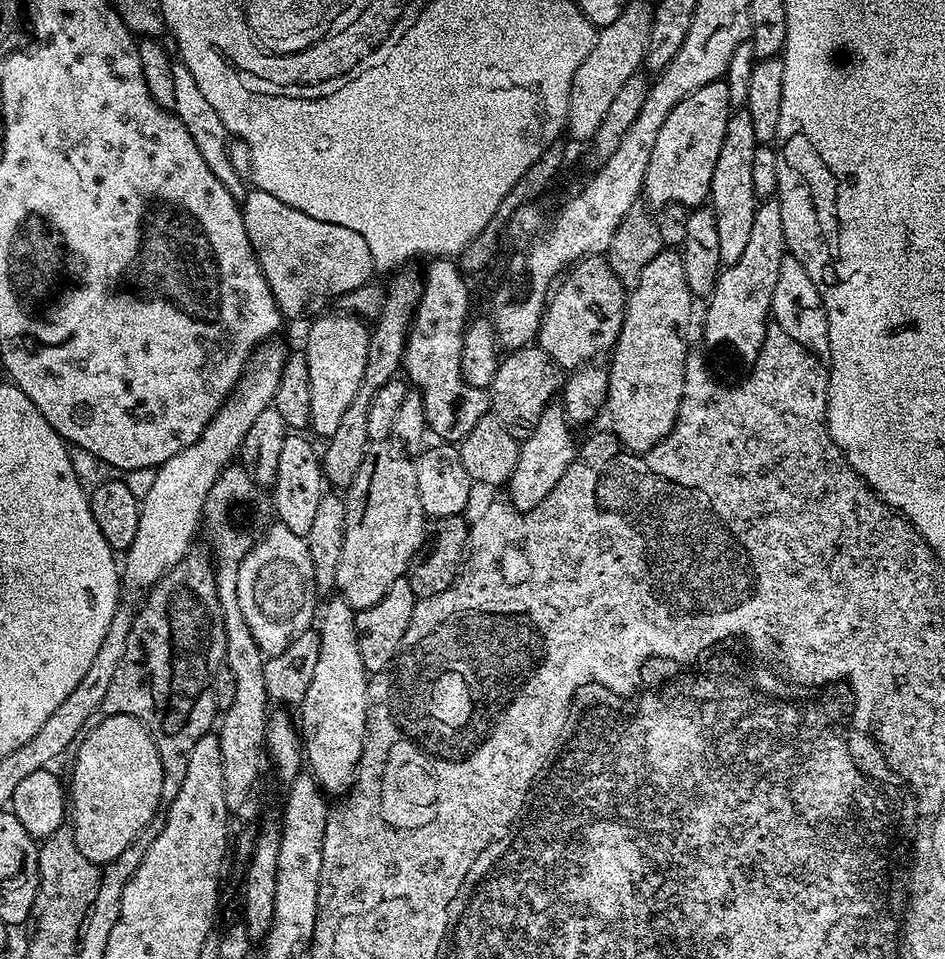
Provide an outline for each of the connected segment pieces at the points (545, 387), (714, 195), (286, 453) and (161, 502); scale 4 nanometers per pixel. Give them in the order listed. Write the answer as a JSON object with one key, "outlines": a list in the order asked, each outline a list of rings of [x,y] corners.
{"outlines":[[[[539,346],[511,349],[501,359],[492,379],[490,412],[506,426],[517,442],[523,442],[538,426],[546,406],[557,399],[562,388],[562,370]]],[[[747,107],[737,108],[729,115],[726,122],[726,138],[722,138],[722,150],[718,153],[718,163],[714,165],[714,178],[710,193],[710,207],[718,222],[718,254],[721,265],[727,266],[738,262],[746,250],[750,238],[750,229],[754,226],[754,214],[758,203],[754,194],[753,163],[754,150],[757,146],[754,138],[754,121],[751,120]]],[[[290,434],[282,442],[278,457],[278,474],[270,492],[274,505],[274,516],[279,523],[286,525],[294,534],[305,538],[310,534],[318,511],[318,502],[326,495],[326,481],[322,467],[322,456],[304,434]]],[[[276,343],[256,349],[232,395],[225,400],[206,430],[202,430],[198,442],[178,450],[174,458],[156,469],[154,486],[150,494],[140,501],[138,534],[134,534],[134,542],[122,556],[122,584],[125,589],[151,589],[171,568],[178,566],[193,547],[192,539],[196,536],[196,528],[198,532],[201,527],[210,486],[214,486],[221,470],[237,459],[246,430],[250,430],[258,414],[273,407],[286,355],[286,348]]]]}

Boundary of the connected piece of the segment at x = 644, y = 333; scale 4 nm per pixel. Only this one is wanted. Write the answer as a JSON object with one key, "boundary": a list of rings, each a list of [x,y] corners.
{"boundary":[[[662,250],[658,254],[654,254],[654,258],[650,258],[650,262],[642,269],[642,278],[638,278],[636,285],[627,293],[622,330],[620,331],[620,337],[618,338],[616,347],[613,348],[610,353],[612,364],[609,363],[607,365],[608,402],[606,405],[606,416],[612,419],[612,425],[610,425],[611,431],[627,451],[628,448],[632,451],[629,453],[643,454],[649,452],[651,448],[661,444],[661,442],[672,433],[672,427],[676,424],[678,410],[682,402],[682,390],[684,389],[686,358],[690,354],[690,348],[688,348],[688,344],[684,339],[687,338],[688,327],[692,324],[692,303],[694,303],[692,291],[690,290],[690,286],[686,286],[686,266],[682,266],[682,258],[680,257],[679,251],[676,250]]]}

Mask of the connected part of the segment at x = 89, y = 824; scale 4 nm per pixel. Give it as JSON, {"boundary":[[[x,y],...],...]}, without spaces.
{"boundary":[[[120,714],[106,717],[100,726],[87,731],[75,752],[72,778],[68,781],[75,845],[87,861],[94,866],[103,866],[118,859],[159,813],[164,789],[161,755],[158,754],[156,739],[149,734],[147,727],[134,717]]]}

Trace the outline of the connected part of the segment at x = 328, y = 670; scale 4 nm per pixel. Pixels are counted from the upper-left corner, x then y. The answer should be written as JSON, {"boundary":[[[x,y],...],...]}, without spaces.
{"boundary":[[[333,598],[328,605],[323,605],[322,615],[318,620],[320,649],[318,663],[314,670],[314,679],[306,690],[306,698],[298,706],[298,731],[302,737],[302,756],[306,761],[307,771],[315,775],[316,781],[329,797],[343,797],[352,787],[356,778],[356,767],[360,764],[364,749],[364,735],[368,721],[368,681],[370,673],[362,666],[362,654],[358,654],[358,634],[356,633],[356,613],[354,609],[339,598]]]}

